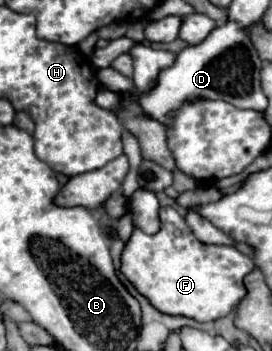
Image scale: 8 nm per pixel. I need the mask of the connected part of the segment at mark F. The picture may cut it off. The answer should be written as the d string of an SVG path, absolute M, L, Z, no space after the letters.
M163 206L159 210L161 228L157 234L145 234L141 228L135 228L131 238L125 242L121 252L121 272L135 286L139 294L143 294L159 312L169 316L187 316L197 322L213 322L217 318L227 316L239 300L245 296L243 276L253 270L253 260L241 254L233 246L209 246L195 238L185 218L171 206Z

